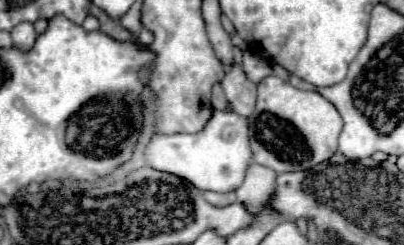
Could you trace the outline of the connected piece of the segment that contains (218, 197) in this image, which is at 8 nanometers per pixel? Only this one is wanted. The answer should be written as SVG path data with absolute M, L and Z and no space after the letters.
M204 192L204 198L212 204L212 206L228 206L236 202L236 194L212 194L212 192Z

